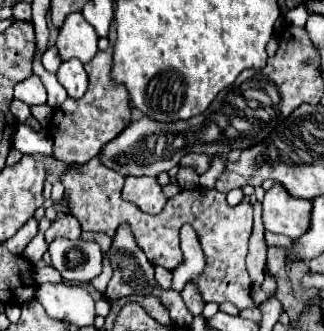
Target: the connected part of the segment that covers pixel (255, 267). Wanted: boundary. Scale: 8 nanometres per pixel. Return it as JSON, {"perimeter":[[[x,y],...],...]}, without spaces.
{"perimeter":[[[253,203],[253,211],[255,211],[255,225],[253,225],[253,235],[249,239],[249,253],[247,253],[247,271],[249,277],[253,281],[253,285],[261,285],[263,283],[263,269],[267,263],[267,247],[265,247],[265,229],[263,229],[263,221],[261,221],[261,203]]]}

